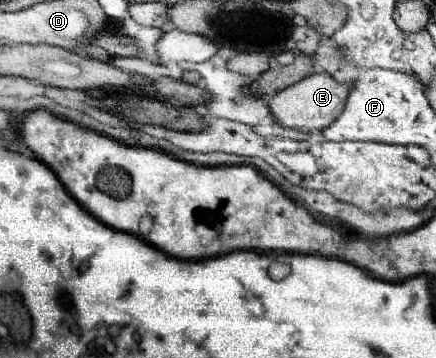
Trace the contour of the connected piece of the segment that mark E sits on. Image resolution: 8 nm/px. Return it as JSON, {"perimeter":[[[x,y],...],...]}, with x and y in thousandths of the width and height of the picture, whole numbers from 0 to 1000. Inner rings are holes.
{"perimeter":[[[732,201],[732,207],[713,207],[713,212],[695,218],[690,229],[644,251],[640,263],[631,263],[631,274],[617,279],[617,302],[640,346],[681,358],[695,369],[718,369],[718,363],[741,363],[759,341],[768,341],[768,330],[787,313],[800,257],[805,257],[805,235],[800,240],[782,235],[759,207]]]}

